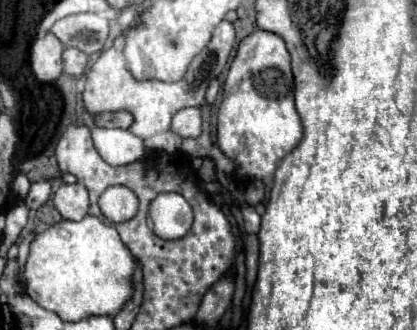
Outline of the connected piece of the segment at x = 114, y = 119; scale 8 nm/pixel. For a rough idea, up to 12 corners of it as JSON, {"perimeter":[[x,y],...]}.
{"perimeter":[[128,112],[100,114],[94,118],[98,126],[128,128],[132,116]]}

